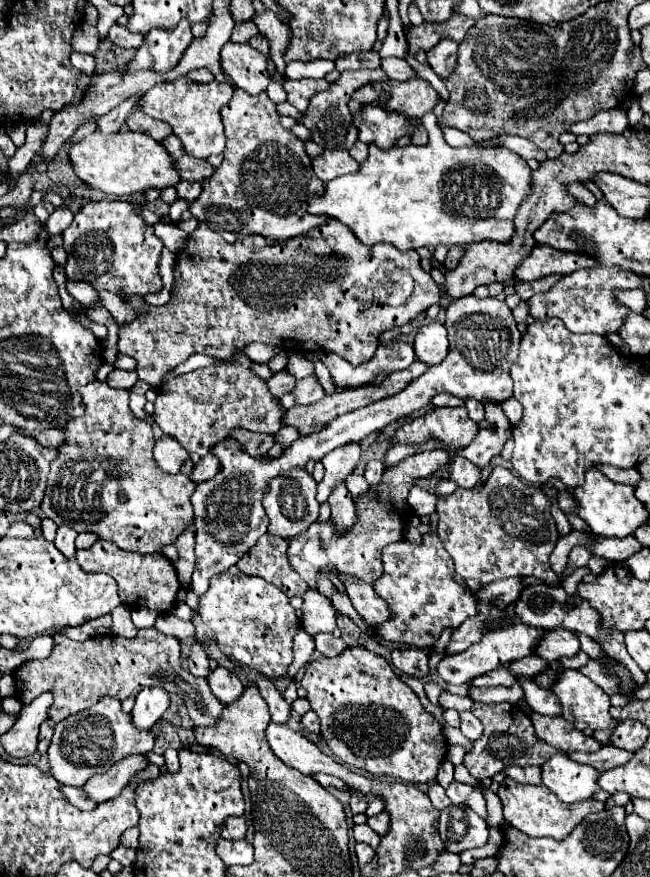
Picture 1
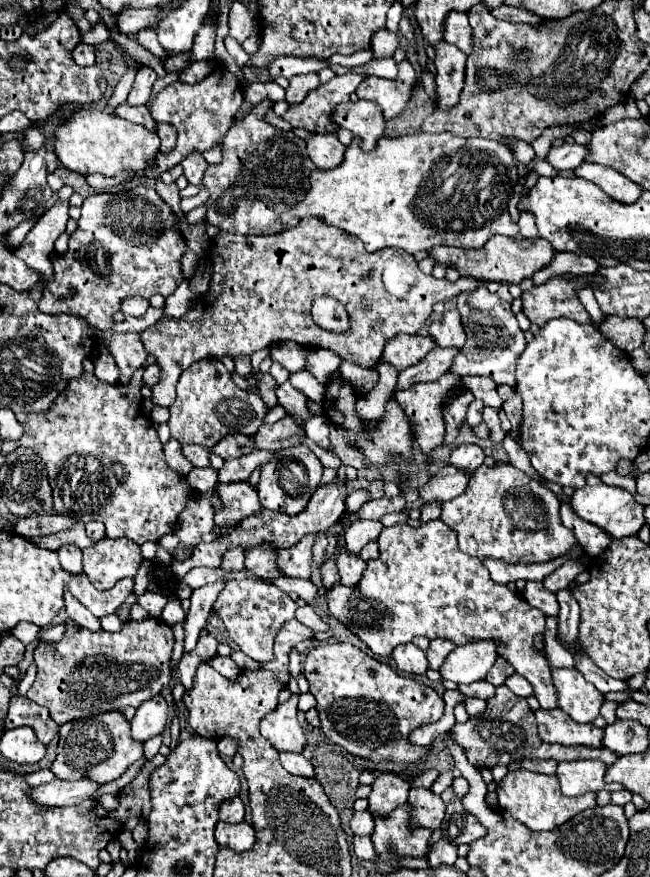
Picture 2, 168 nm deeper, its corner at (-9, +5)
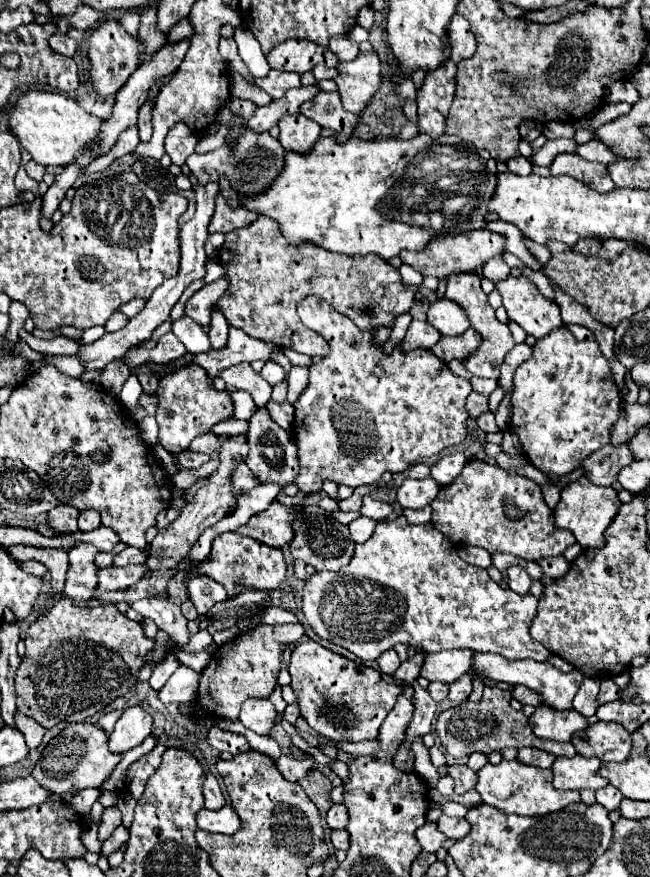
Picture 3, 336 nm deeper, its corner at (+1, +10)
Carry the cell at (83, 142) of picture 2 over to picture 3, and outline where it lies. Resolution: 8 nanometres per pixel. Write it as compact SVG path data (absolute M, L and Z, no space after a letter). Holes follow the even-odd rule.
M30 89L18 97L18 101L10 107L10 131L26 149L32 157L32 161L42 163L42 165L68 165L74 161L74 155L80 153L90 139L94 139L100 131L100 119L94 115L88 115L74 99L58 95L58 93L48 93L48 91L38 91Z

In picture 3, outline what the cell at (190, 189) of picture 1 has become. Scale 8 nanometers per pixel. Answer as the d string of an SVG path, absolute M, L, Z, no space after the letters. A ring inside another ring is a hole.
M180 123L168 131L168 137L164 139L164 149L170 155L172 163L184 165L184 161L194 153L196 143L198 143L196 133L188 129L188 125Z

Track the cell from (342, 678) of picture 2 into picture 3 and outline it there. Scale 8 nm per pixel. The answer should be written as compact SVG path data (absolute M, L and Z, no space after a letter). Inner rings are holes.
M304 641L292 651L290 663L292 691L298 699L300 715L320 735L334 741L376 739L378 729L402 693L400 685L388 683L372 667L362 667L342 655L336 655L316 641Z

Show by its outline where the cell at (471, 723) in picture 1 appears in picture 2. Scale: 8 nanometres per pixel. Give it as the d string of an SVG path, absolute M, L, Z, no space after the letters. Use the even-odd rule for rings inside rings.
M466 698L468 716L482 716L486 712L486 702L480 698Z

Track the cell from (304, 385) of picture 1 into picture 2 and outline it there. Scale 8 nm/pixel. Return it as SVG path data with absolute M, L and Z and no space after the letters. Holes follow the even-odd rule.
M286 380L284 384L278 386L276 396L278 396L278 402L286 408L288 414L296 414L296 416L300 416L304 422L312 416L312 412L310 412L310 408L308 408L308 396L306 396L304 392L296 390L296 388L290 384L290 380Z

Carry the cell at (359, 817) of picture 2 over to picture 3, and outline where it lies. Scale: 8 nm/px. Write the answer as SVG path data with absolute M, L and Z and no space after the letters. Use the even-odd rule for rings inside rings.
M332 805L326 813L326 823L330 829L344 829L348 823L348 811L344 805Z

